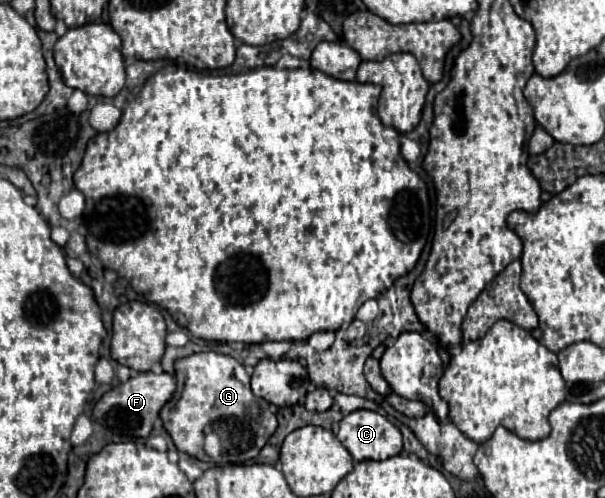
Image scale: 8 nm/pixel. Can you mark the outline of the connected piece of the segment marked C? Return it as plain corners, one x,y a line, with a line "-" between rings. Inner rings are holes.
366,409
346,415
336,437
354,461
388,459
402,453
400,431
386,417

